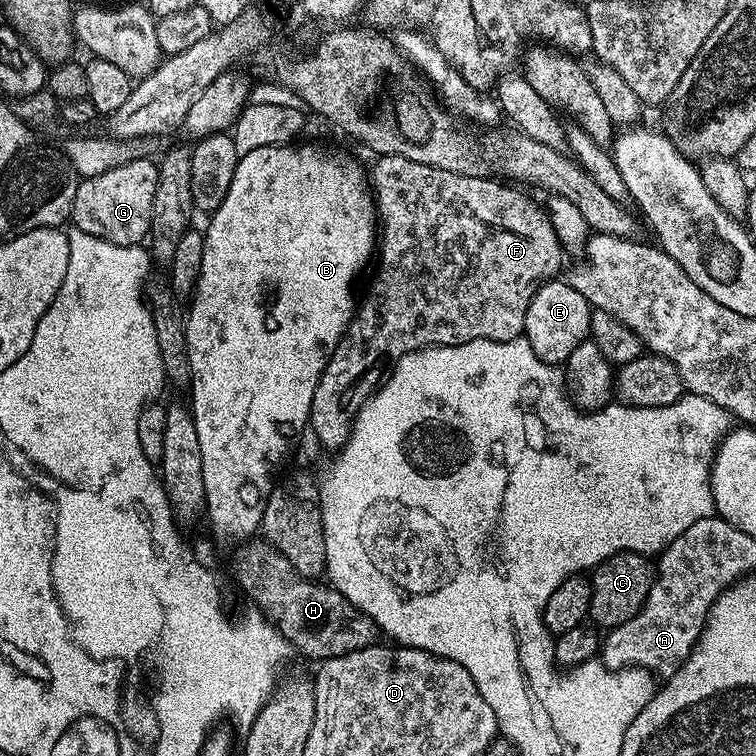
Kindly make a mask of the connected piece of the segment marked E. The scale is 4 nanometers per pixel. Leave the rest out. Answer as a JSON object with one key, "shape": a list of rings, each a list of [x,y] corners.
{"shape":[[[567,279],[547,280],[534,294],[530,306],[526,310],[523,339],[530,342],[534,354],[547,364],[563,365],[574,354],[574,346],[578,346],[590,336],[590,318],[594,309]]]}

